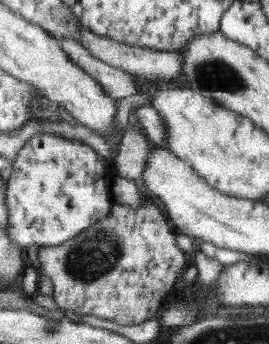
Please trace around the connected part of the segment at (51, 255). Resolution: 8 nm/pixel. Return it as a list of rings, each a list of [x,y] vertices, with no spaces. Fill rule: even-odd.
[[[144,200],[138,208],[115,202],[111,213],[85,229],[79,236],[65,241],[62,245],[39,246],[41,266],[38,277],[46,275],[52,280],[54,301],[63,311],[96,315],[114,320],[120,325],[140,325],[146,319],[158,315],[156,309],[160,309],[162,301],[166,299],[166,295],[162,293],[170,293],[172,285],[177,282],[180,271],[186,265],[186,255],[182,249],[176,247],[174,237],[176,235],[172,233],[172,227],[168,225],[166,217],[156,207],[154,200]]]

